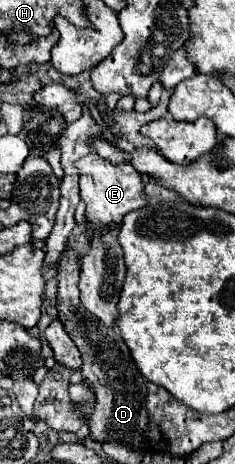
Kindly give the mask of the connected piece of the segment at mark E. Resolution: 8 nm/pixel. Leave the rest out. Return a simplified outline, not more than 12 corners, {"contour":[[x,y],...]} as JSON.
{"contour":[[99,155],[77,161],[85,217],[99,233],[147,205],[141,175]]}

